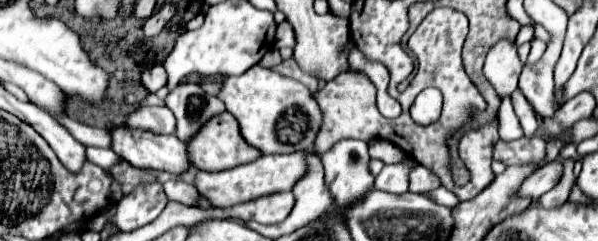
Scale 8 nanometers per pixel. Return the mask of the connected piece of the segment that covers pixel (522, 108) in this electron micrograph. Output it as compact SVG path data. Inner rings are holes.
M514 91L512 93L512 105L514 105L514 111L520 119L520 125L524 129L524 137L532 139L536 135L536 117L534 117L534 111L532 111L532 105L526 101L526 97L520 93L520 91Z

